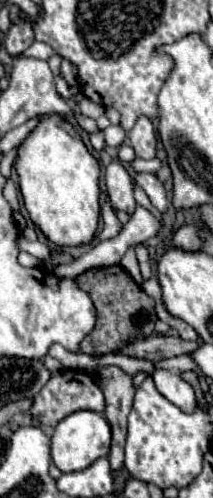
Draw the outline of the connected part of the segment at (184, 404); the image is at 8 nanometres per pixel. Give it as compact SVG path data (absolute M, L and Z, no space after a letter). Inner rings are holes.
M157 370L153 374L155 386L157 390L173 404L177 404L181 410L191 412L197 404L195 404L195 394L193 388L175 372L167 372L167 370Z

